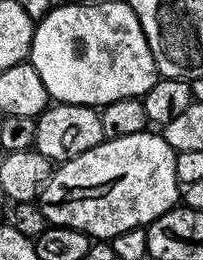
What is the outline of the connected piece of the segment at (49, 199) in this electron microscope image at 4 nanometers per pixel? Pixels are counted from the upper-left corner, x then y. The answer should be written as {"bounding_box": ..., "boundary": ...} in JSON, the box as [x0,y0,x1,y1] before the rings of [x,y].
{"bounding_box":[37,129,181,241],"boundary":[[[148,129],[129,137],[104,139],[93,149],[72,159],[66,159],[52,170],[49,181],[41,189],[37,200],[41,213],[53,227],[81,229],[95,241],[110,241],[125,229],[146,227],[157,217],[170,211],[181,199],[181,184],[175,164],[176,151],[164,141],[162,134]]]}

